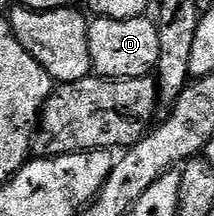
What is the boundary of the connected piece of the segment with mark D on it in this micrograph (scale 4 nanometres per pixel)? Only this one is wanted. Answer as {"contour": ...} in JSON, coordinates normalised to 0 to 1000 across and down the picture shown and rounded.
{"contour":[[[444,79],[416,106],[411,241],[435,338],[467,361],[678,361],[715,347],[748,278],[738,106],[696,79],[542,93]]]}

